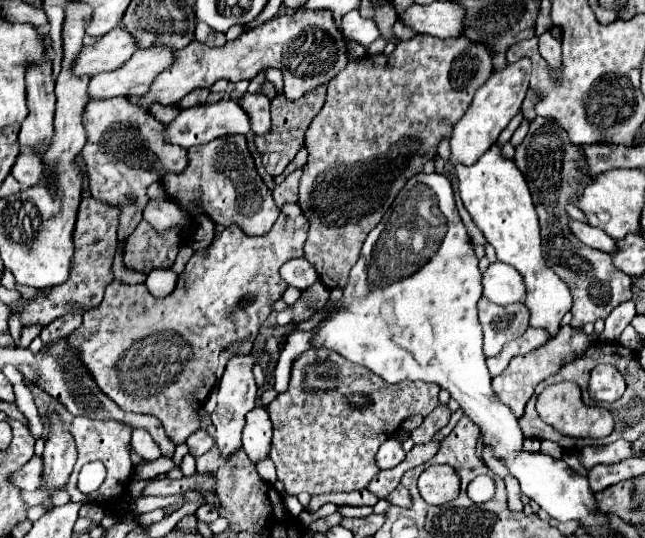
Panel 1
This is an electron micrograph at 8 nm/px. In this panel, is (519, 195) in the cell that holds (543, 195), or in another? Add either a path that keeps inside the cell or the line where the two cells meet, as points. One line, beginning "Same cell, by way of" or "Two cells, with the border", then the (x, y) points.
Two cells, with the border (514, 160), (515, 166), (522, 172), (523, 178), (530, 188), (534, 207), (539, 217), (544, 259), (548, 267), (556, 274)

